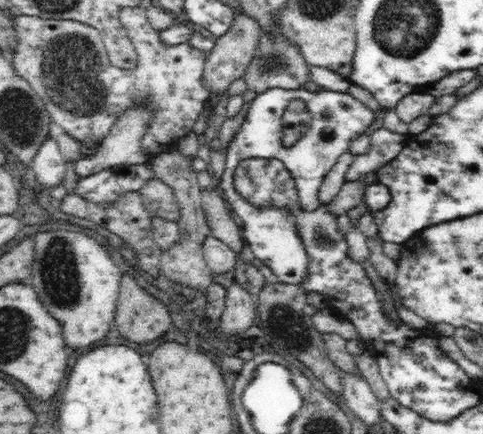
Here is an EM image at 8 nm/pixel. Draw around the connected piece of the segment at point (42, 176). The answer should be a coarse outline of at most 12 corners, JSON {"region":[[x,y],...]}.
{"region":[[56,140],[40,143],[30,166],[52,189],[64,180],[67,160]]}

